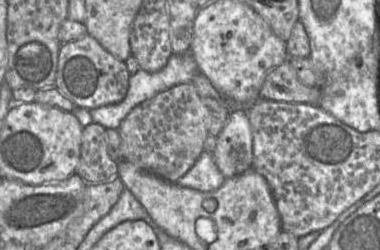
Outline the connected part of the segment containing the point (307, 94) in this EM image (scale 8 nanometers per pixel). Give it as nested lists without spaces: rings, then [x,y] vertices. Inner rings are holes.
[[[287,60],[269,71],[260,96],[277,102],[318,105],[321,91],[320,88],[304,85]]]

